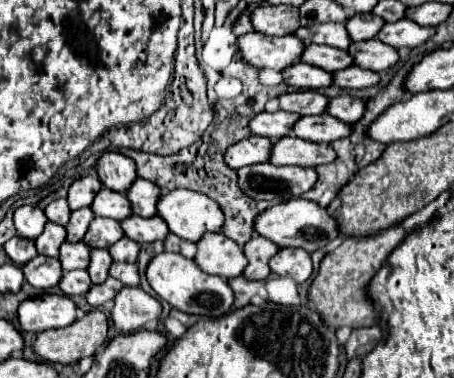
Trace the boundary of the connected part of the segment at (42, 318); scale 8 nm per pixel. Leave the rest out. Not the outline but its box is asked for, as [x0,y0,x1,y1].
[18,294,78,332]

